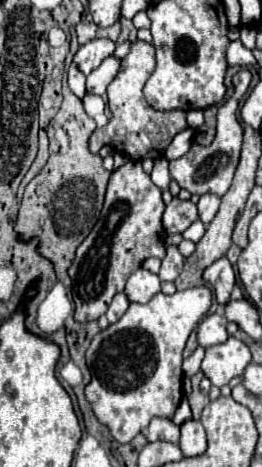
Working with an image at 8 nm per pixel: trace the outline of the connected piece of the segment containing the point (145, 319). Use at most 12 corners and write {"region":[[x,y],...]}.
{"region":[[208,287],[92,339],[86,399],[118,443],[174,417]]}

